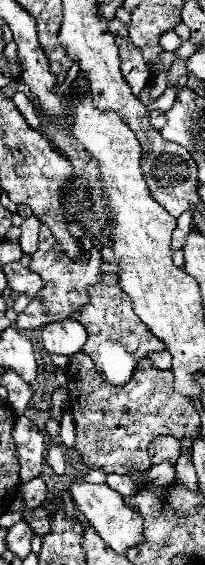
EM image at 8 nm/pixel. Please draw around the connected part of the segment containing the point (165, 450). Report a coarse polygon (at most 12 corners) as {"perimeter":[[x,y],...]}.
{"perimeter":[[157,436],[149,444],[151,464],[175,464],[181,444],[173,436]]}

